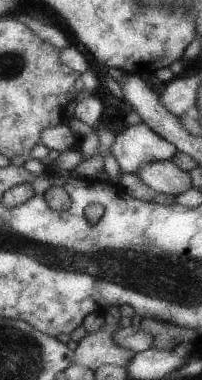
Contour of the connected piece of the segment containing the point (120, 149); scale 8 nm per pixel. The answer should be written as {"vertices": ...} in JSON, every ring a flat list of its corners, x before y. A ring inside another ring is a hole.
{"vertices":[[143,121,129,125,114,137,109,150,117,161,120,172,125,174,137,173,137,166,170,160,177,151,162,136,143,124]]}

